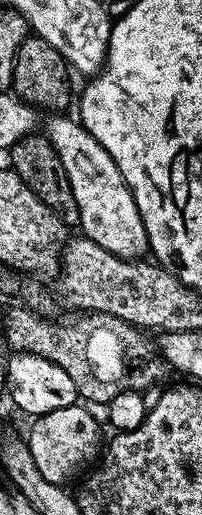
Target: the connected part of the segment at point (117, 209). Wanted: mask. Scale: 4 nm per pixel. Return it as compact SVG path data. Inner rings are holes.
M56 114L44 129L46 137L56 148L61 164L68 173L69 184L72 186L80 212L79 227L83 237L93 243L120 256L121 259L137 261L143 259L150 250L147 229L144 228L143 217L136 207L135 198L123 178L123 174L116 167L108 152L95 138L87 132L81 123L73 117Z

